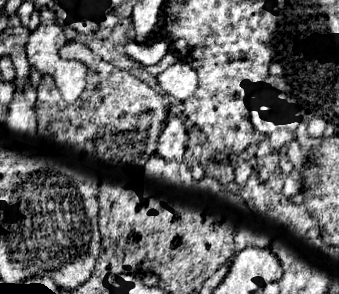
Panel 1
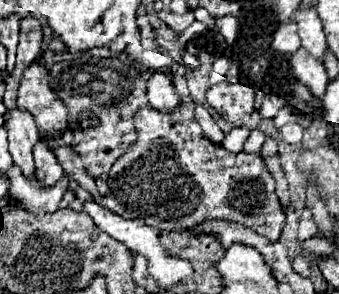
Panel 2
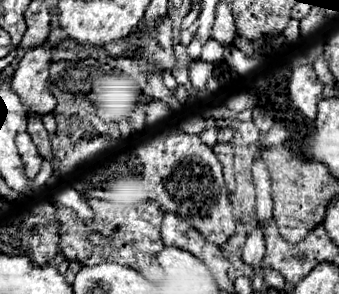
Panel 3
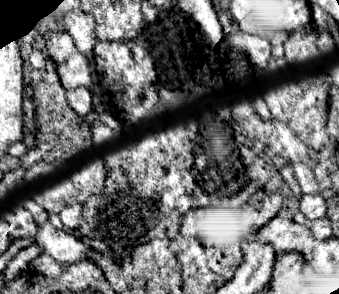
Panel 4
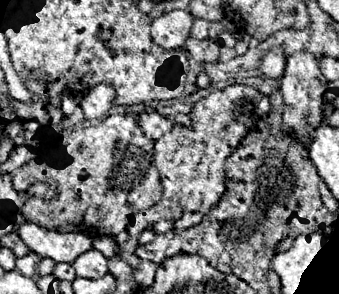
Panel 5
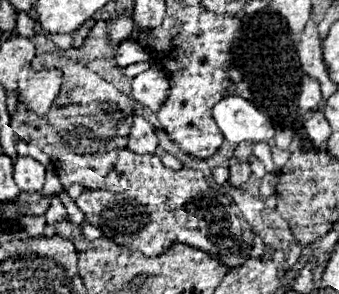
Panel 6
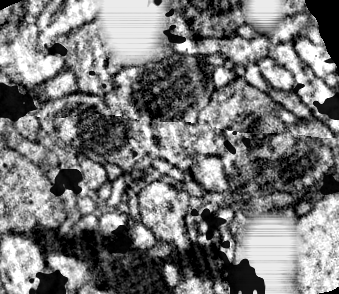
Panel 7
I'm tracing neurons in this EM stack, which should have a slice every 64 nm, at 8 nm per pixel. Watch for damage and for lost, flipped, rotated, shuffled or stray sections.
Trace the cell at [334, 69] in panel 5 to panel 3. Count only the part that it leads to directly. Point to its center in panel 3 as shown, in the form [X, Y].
[254, 251]

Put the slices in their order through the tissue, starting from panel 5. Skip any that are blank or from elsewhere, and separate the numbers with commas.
5, 1, 6, 4, 7, 3, 2

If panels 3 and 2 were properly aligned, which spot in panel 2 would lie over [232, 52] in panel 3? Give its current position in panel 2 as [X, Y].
[204, 14]

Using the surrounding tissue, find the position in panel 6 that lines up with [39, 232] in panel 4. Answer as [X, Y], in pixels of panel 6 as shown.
[42, 196]

